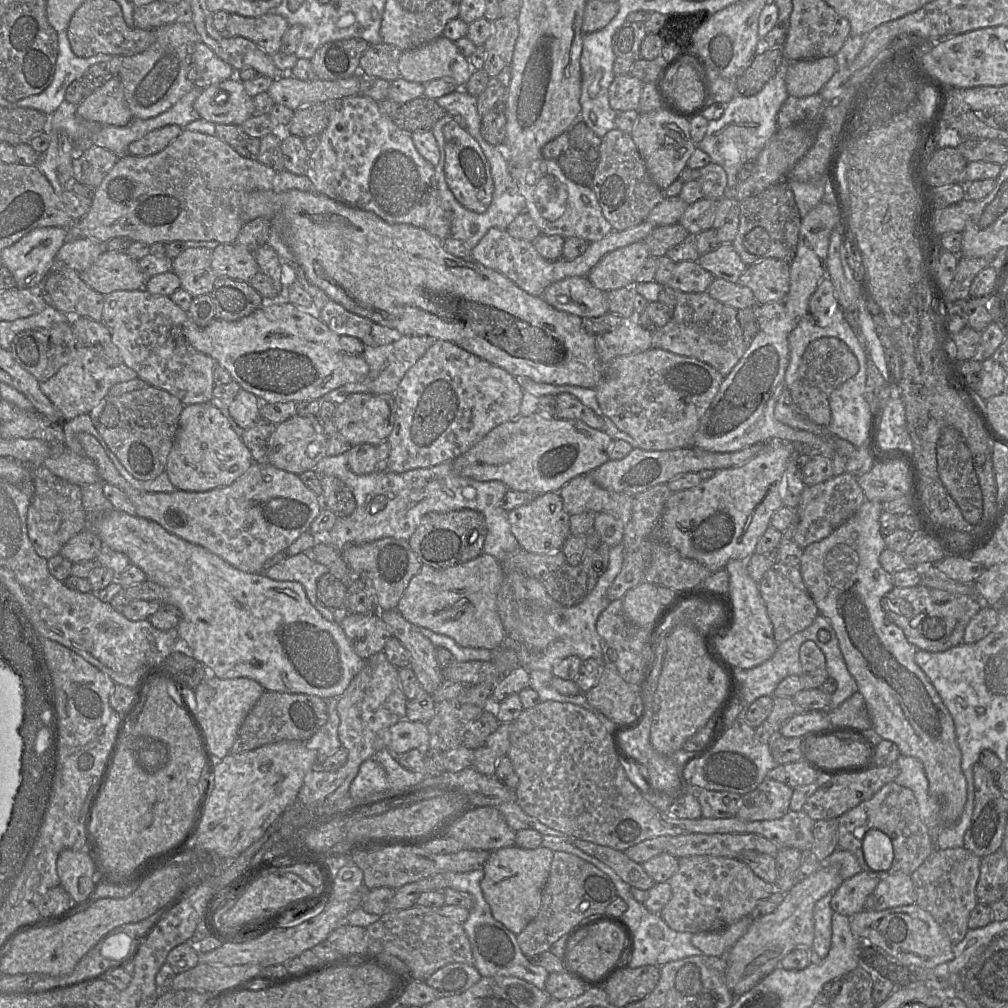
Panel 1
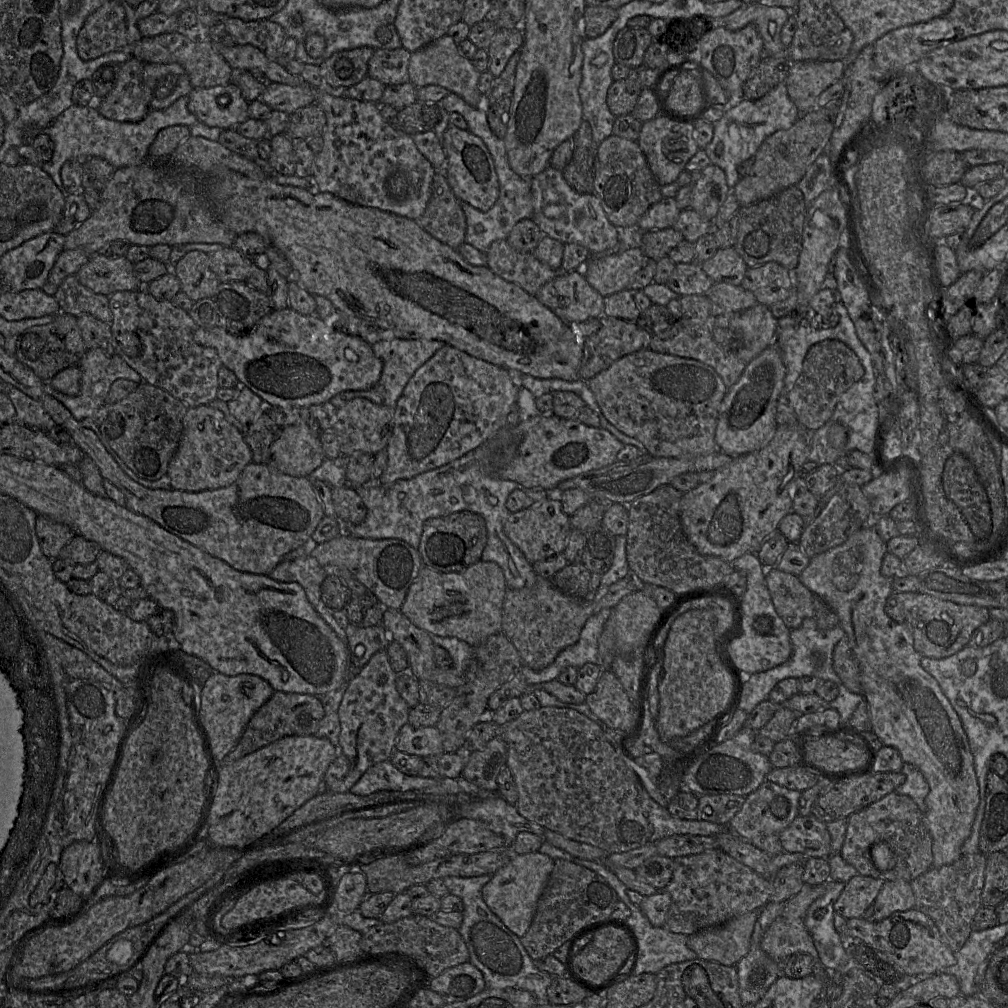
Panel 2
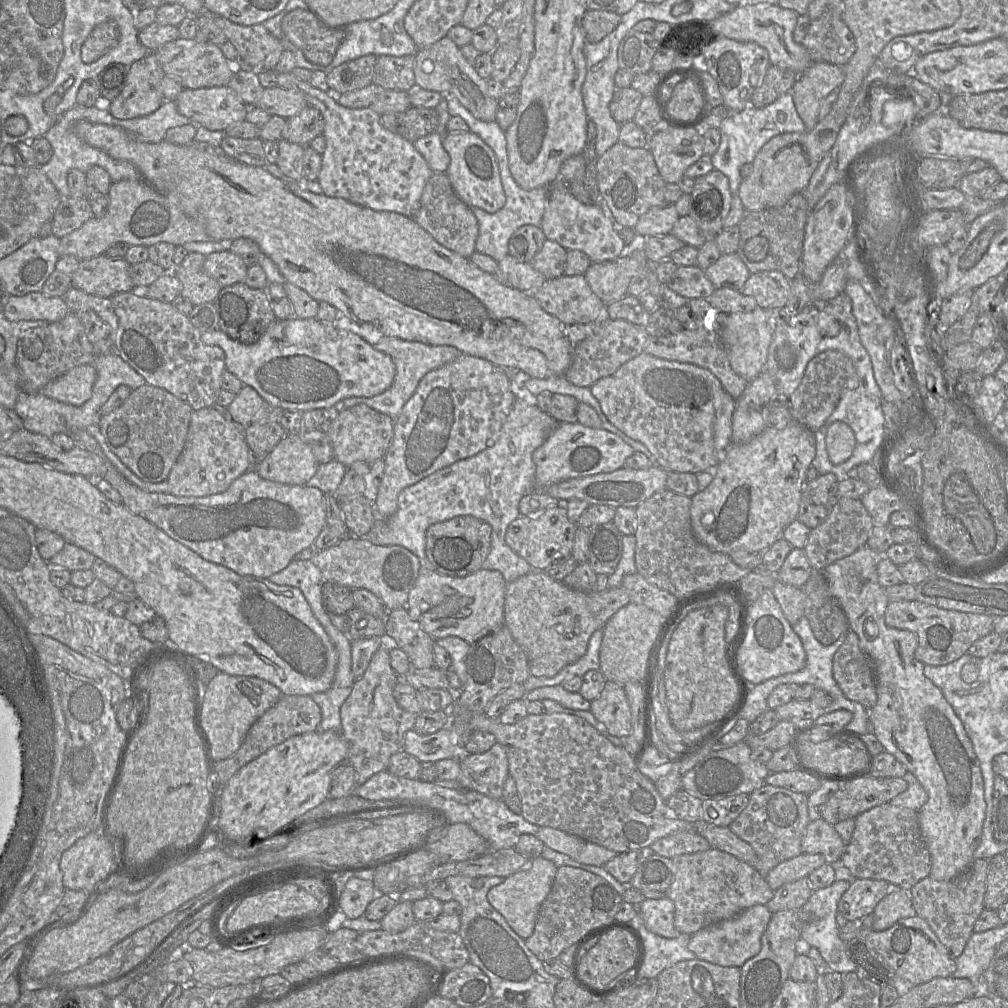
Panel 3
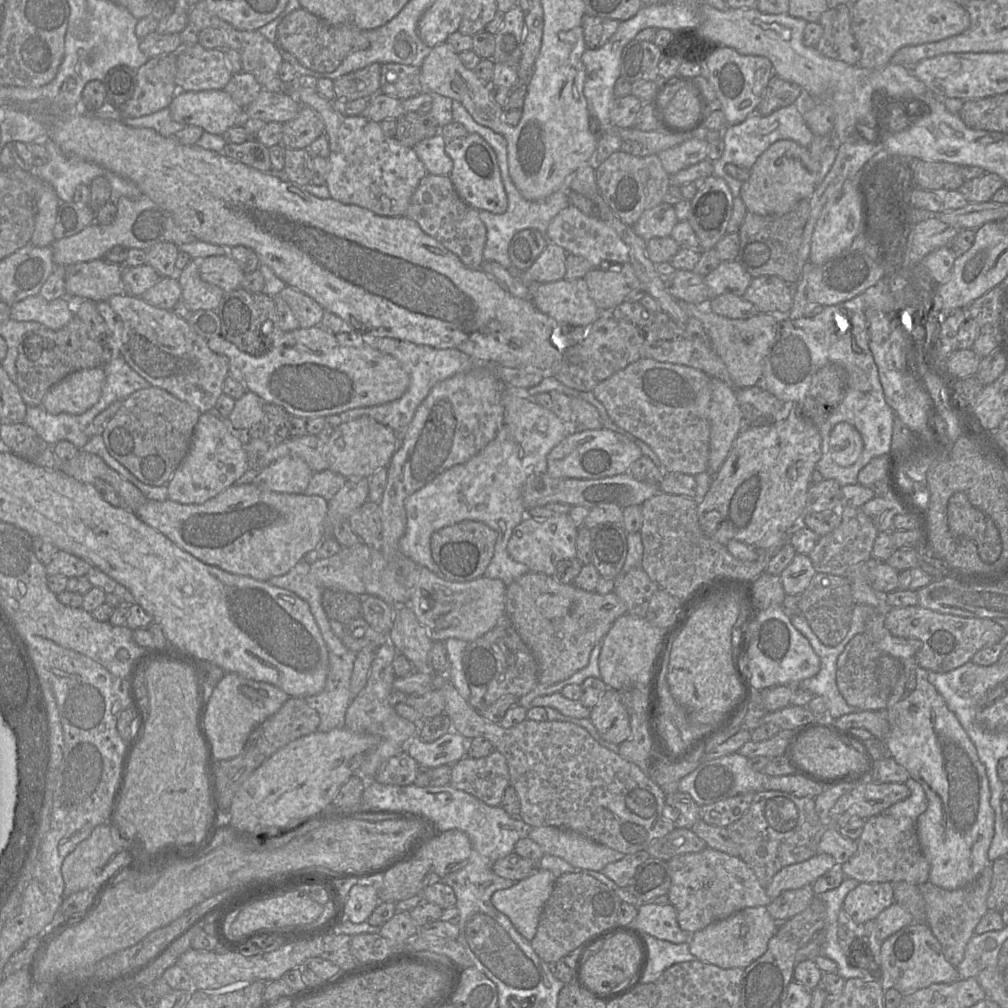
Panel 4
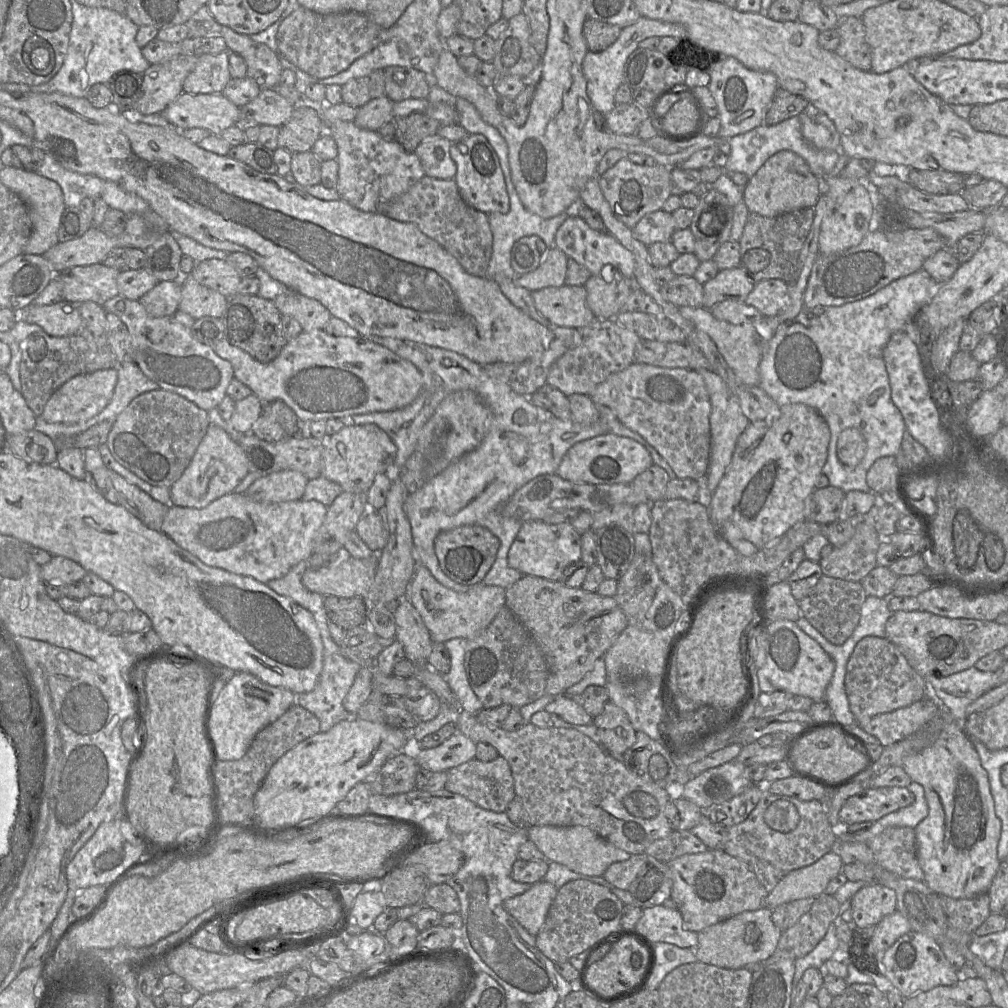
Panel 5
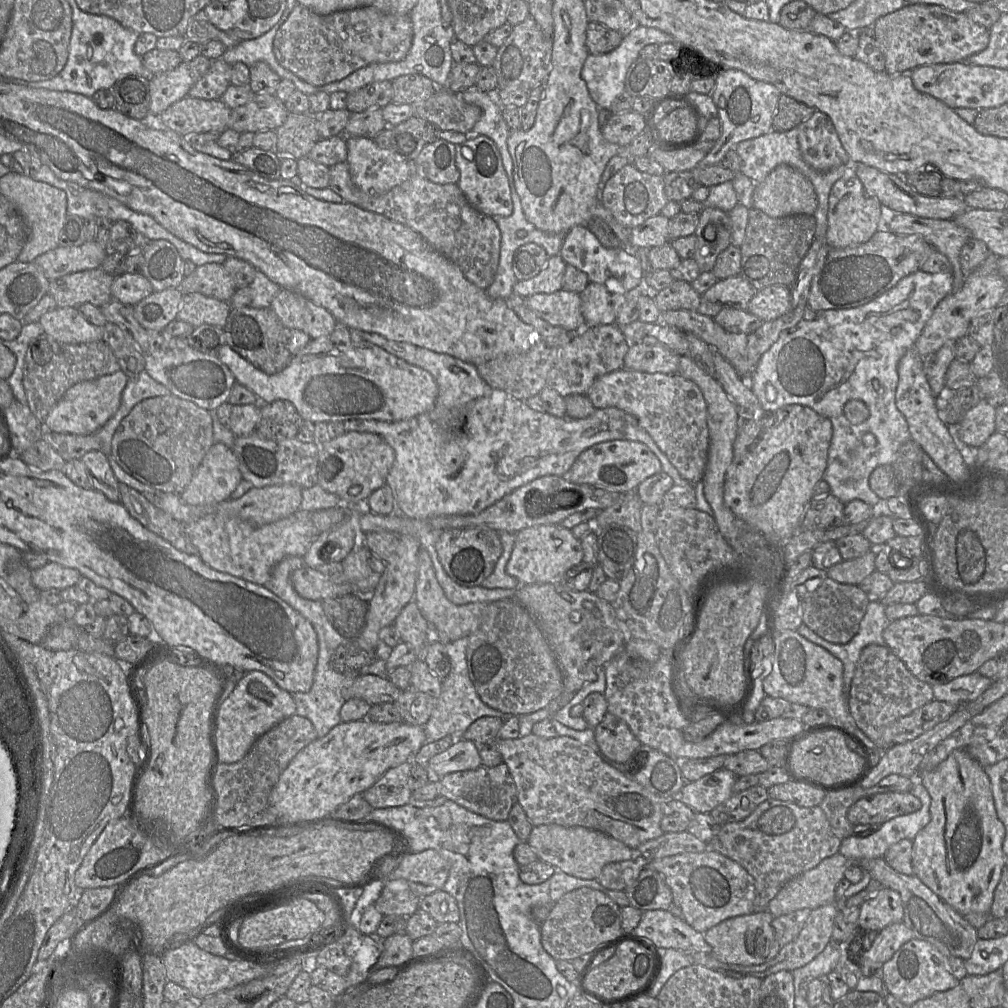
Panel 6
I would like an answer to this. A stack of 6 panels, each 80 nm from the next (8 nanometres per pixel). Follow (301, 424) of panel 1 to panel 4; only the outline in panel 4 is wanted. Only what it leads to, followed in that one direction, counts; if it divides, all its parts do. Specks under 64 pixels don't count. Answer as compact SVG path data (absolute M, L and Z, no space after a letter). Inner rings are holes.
M285 456L261 470L252 483L266 491L303 494L313 474L303 459Z

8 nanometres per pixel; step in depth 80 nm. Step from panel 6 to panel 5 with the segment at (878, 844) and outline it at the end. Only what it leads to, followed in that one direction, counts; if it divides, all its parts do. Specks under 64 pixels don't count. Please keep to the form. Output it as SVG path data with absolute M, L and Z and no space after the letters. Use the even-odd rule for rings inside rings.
M912 781L908 789L914 794L914 802L904 808L891 812L877 821L874 821L871 828L860 835L851 836L846 835L843 830L839 829L840 840L856 840L863 843L868 843L876 835L881 833L884 829L894 826L908 826L915 828L929 813L929 808L925 796L924 787Z

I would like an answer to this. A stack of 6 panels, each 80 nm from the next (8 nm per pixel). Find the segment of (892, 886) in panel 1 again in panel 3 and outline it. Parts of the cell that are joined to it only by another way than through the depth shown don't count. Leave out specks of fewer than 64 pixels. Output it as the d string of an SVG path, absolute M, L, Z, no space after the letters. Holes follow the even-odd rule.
M892 887L875 907L873 929L886 930L900 919L915 915L910 892L900 887Z

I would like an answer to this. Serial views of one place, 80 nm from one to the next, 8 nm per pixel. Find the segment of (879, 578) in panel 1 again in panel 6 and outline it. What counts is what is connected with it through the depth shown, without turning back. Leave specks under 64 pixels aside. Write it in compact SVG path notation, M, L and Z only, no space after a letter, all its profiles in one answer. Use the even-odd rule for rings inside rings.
M956 749L935 769L918 772L916 780L925 786L931 797L931 819L913 840L913 875L961 915L990 914L994 892L1006 866L1006 855L1002 849L1005 826L998 818L990 778L984 766L967 751Z

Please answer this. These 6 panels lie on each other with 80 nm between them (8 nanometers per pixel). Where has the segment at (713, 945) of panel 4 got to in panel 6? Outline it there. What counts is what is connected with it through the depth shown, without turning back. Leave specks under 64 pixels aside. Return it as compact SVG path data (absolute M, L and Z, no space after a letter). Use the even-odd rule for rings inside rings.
M767 911L728 918L703 933L712 954L730 964L758 965L773 959L781 948L772 926L773 915Z

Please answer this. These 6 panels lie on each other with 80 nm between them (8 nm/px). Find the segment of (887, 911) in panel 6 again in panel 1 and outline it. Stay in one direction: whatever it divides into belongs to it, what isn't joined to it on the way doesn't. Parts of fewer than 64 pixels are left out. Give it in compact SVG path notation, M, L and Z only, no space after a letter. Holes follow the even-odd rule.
M862 870L844 880L833 892L831 908L834 912L849 917L865 909L866 898L874 892L880 878Z

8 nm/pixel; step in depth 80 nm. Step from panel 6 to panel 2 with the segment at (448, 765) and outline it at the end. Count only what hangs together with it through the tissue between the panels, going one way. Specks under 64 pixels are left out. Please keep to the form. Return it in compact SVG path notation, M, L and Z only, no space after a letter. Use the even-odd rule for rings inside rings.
M409 723L401 727L395 750L422 758L428 756L438 757L445 753L440 733L435 726L415 728Z

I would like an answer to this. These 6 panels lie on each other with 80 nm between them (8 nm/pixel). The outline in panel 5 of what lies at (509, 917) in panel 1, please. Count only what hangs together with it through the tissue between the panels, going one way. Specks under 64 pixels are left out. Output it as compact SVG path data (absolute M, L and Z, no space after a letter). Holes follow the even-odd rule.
M547 881L531 884L524 893L509 898L503 905L521 926L536 936L545 922L557 889Z

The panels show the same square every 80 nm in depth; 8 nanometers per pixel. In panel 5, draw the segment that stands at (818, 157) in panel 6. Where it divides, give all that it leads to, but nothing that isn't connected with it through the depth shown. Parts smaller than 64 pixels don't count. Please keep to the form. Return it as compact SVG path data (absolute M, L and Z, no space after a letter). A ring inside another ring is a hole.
M810 102L799 115L804 139L818 149L834 150L844 154L840 135L831 119Z

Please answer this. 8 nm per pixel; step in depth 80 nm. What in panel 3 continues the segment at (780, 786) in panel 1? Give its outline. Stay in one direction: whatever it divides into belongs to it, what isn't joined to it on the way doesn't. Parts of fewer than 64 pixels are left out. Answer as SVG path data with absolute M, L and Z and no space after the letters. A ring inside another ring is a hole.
M765 784L749 795L747 807L729 825L729 828L752 846L757 854L755 868L766 877L779 863L803 853L802 839L810 821L807 794Z

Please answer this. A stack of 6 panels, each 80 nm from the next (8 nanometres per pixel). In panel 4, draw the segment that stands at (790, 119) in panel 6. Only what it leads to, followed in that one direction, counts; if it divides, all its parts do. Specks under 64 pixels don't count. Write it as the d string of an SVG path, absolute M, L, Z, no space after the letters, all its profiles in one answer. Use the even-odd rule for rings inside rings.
M774 75L769 80L756 111L762 116L770 115L780 108L794 104L801 92L802 88L797 84Z

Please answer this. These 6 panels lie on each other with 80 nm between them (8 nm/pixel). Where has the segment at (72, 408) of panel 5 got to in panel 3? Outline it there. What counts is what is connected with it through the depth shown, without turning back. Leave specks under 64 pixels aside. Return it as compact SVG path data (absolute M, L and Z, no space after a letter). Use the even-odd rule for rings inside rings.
M92 364L79 365L49 382L40 392L48 398L80 406L91 398L96 377Z

